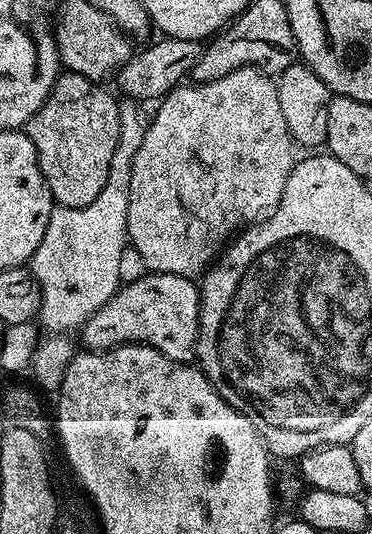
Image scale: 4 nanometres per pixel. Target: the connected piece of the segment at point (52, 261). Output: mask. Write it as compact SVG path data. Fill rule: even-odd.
M124 98L119 105L121 117L121 133L117 141L117 153L113 153L113 165L109 169L109 181L105 181L105 189L97 193L97 201L84 207L56 206L49 217L49 225L45 225L45 237L41 237L41 245L37 245L37 253L33 253L30 261L31 272L41 291L41 305L39 306L38 322L44 328L56 331L59 335L44 334L35 346L35 356L31 358L30 374L35 374L35 379L51 393L58 392L63 384L65 369L69 369L71 360L77 354L77 348L71 344L71 339L63 335L66 331L78 332L87 324L89 317L115 296L121 284L121 253L129 246L127 238L127 206L129 205L129 181L131 180L131 159L141 149L141 141L145 141L145 133L149 122L149 111L146 111L142 102Z

